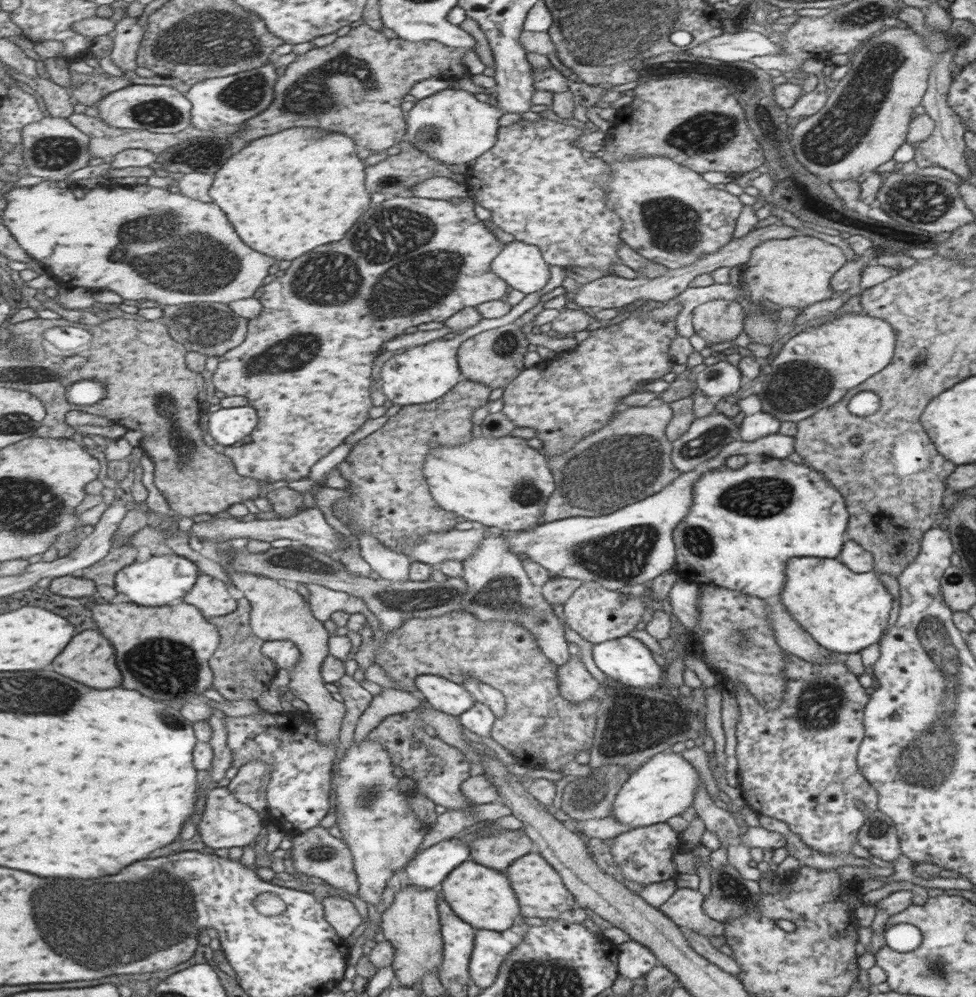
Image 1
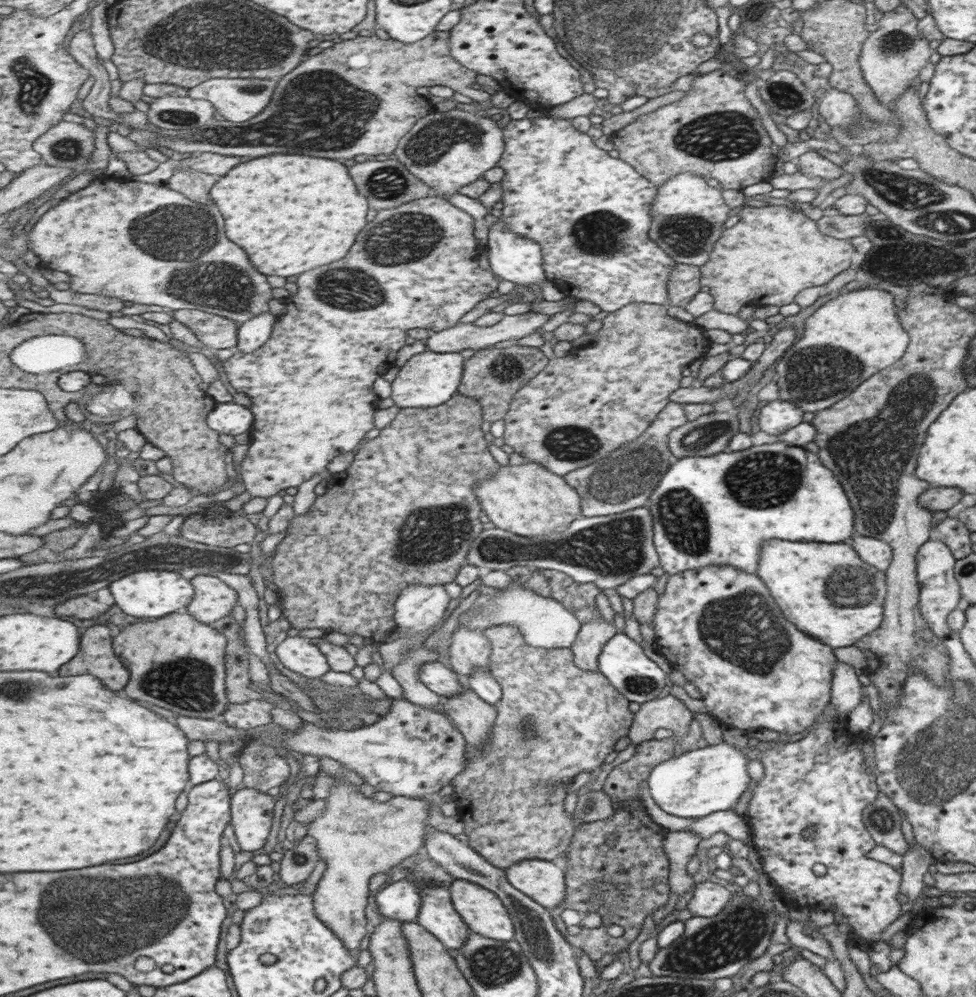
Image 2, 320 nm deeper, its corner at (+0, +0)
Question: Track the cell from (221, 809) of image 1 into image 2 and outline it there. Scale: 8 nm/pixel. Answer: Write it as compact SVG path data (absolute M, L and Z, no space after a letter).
M245 787L232 796L232 822L240 848L261 850L273 830L277 797Z

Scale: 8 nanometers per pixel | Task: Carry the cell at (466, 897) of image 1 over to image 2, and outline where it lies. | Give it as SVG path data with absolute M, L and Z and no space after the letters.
M464 879L454 880L452 900L474 934L495 941L512 941L515 927L511 916L492 891Z

